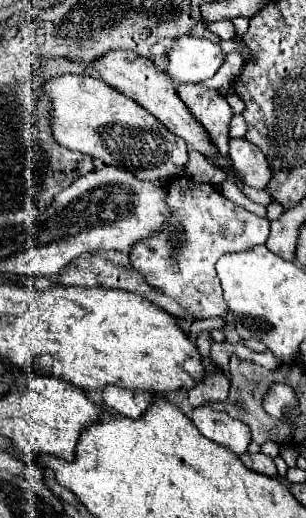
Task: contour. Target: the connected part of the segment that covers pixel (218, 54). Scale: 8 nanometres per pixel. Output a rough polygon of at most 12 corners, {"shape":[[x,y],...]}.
{"shape":[[182,37],[168,51],[168,75],[200,83],[226,55],[204,37]]}

